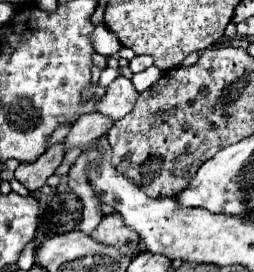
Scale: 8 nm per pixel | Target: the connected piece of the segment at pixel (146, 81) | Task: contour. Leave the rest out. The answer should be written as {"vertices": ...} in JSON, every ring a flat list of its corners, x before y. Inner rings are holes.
{"vertices":[[155,66,147,68,143,72,136,73,132,77,133,85,140,93,152,87,161,77,163,72]]}

